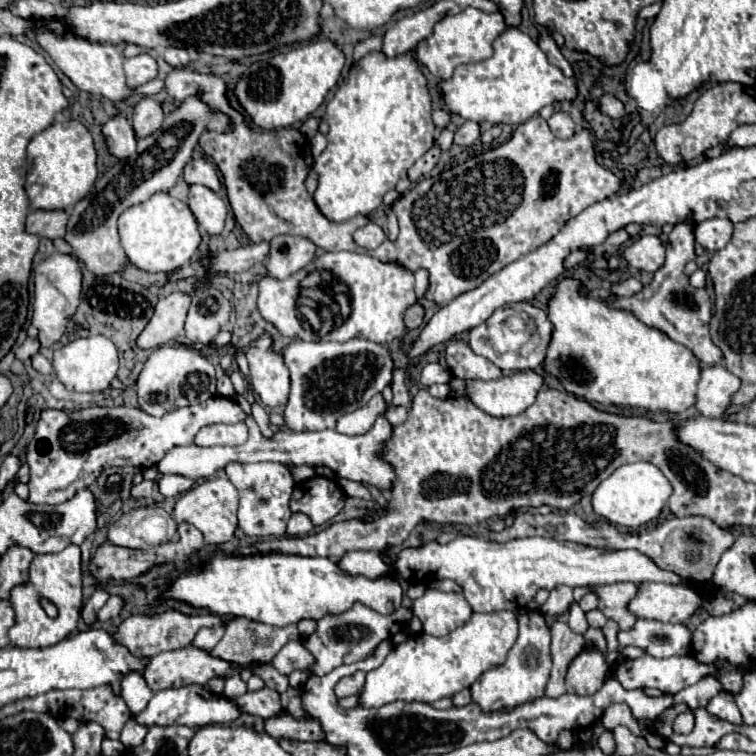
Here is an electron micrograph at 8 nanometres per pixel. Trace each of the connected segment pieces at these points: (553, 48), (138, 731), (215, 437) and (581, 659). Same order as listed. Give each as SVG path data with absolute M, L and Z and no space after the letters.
M540 36L538 46L542 48L542 52L546 54L546 58L548 58L548 62L550 62L550 64L558 66L558 68L568 76L568 78L574 78L574 70L572 70L572 66L570 66L570 64L568 64L568 60L560 54L560 50L558 50L558 46L554 44L552 36Z
M130 718L126 722L126 726L122 728L122 734L120 734L120 742L126 746L126 748L134 748L134 746L140 746L142 744L142 738L146 736L146 726L140 726L134 722L134 718Z
M244 422L238 424L218 424L218 426L206 426L202 428L196 438L194 444L196 446L238 446L242 442L246 442L248 438L248 428Z
M594 648L582 650L568 668L566 688L570 694L590 696L598 692L598 688L604 684L606 674L608 674L608 664L604 656Z

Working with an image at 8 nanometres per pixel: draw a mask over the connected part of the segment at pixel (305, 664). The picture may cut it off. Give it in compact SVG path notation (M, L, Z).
M300 640L296 642L288 642L274 658L274 666L280 674L288 676L292 670L300 668L300 670L308 670L310 664L314 662L312 654L302 646Z

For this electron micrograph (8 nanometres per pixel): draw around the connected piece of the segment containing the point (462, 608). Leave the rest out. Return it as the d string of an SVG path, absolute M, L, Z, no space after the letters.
M426 590L424 596L412 604L412 612L420 618L424 634L432 636L446 636L472 616L472 608L460 592L440 590Z

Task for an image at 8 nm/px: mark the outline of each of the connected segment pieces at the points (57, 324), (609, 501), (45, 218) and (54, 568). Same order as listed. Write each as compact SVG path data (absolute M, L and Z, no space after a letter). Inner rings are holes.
M56 252L54 256L42 260L33 270L34 302L32 302L32 326L38 328L38 340L44 348L56 344L74 316L82 300L82 270L78 260L68 254Z
M634 462L620 466L612 476L608 476L594 492L592 496L592 506L594 512L604 516L612 524L628 526L628 528L638 528L640 524L646 524L662 512L666 506L668 498L672 494L672 486L666 480L666 476L650 462Z
M32 210L28 212L26 218L26 232L36 234L40 238L48 238L48 240L56 240L66 232L66 220L68 214L62 210Z
M70 544L66 550L56 554L38 554L30 564L30 580L12 590L10 602L14 606L14 626L10 628L10 646L14 648L46 648L58 644L70 636L80 618L82 608L82 570L80 570L80 548ZM40 598L48 598L56 608L58 616L48 618L40 606Z

